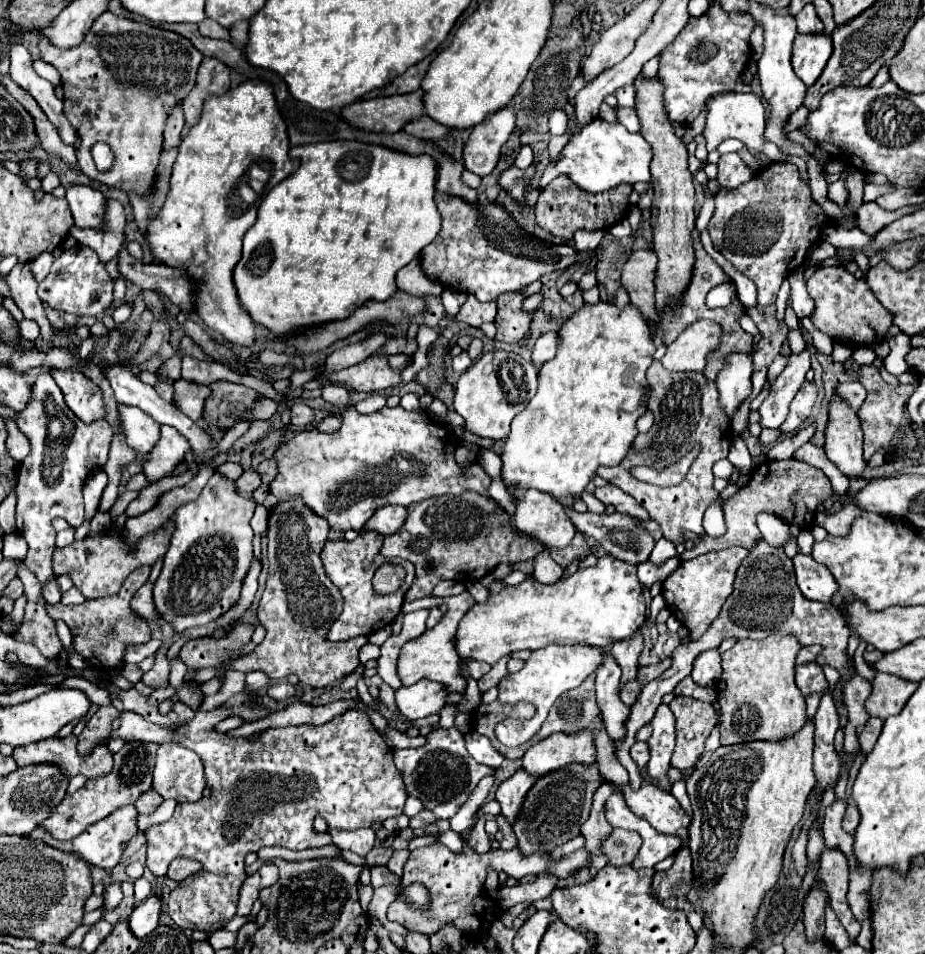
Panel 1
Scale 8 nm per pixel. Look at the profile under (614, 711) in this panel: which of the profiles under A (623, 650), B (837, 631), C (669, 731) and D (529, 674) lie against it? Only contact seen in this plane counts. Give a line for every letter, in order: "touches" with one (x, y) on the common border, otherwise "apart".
A: touches (617, 664)
B: touches (625, 726)
C: apart
D: touches (601, 663)

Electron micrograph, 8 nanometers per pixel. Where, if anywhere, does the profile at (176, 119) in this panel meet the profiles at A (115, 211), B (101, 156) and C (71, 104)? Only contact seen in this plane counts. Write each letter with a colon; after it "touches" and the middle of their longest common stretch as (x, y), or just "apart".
A: apart
B: apart
C: touches (165, 123)

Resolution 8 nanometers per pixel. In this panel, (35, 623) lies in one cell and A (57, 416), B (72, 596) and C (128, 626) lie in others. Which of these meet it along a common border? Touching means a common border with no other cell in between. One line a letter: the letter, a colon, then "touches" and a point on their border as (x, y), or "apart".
A: touches (33, 573)
B: apart
C: touches (48, 613)

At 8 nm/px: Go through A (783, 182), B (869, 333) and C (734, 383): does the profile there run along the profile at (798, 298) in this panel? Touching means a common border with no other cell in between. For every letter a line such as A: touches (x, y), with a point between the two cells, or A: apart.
A: touches (793, 271)
B: touches (811, 298)
C: apart

